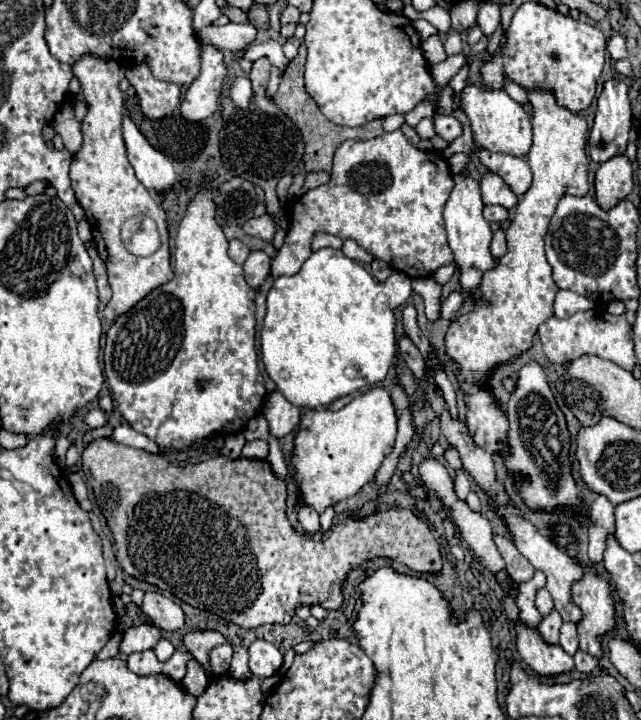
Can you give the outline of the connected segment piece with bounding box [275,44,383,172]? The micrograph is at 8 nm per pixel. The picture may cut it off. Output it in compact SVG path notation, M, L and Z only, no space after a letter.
M305 44L299 46L299 54L289 62L289 66L285 68L285 74L281 78L281 86L279 86L279 92L275 96L275 104L279 106L281 112L285 112L297 126L299 130L303 132L303 142L305 142L305 156L303 156L303 162L305 162L305 170L307 172L313 172L313 170L325 170L325 172L331 172L331 160L333 160L333 154L335 154L335 148L339 148L339 144L343 140L369 140L369 138L377 138L383 134L383 126L381 126L381 120L371 120L367 122L365 126L361 128L347 128L347 126L341 126L341 130L331 124L317 108L317 104L307 96L305 92L305 86L303 86L303 68L305 68L305 56L307 56L307 48Z

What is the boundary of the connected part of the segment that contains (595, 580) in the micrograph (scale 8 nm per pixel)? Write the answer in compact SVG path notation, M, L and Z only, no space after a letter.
M585 568L583 578L573 584L573 600L583 610L583 620L577 624L579 648L601 658L601 634L615 626L609 582L593 568Z

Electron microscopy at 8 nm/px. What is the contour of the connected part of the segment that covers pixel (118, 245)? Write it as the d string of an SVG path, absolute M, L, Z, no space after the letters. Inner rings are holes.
M83 56L73 66L73 72L81 82L83 98L89 102L89 112L83 120L83 146L73 156L69 178L71 178L73 192L85 210L85 218L91 224L93 238L107 266L109 284L113 290L113 296L103 310L103 318L115 320L117 316L133 308L139 300L143 300L151 290L171 280L173 270L171 270L171 260L169 260L171 256L169 256L169 242L167 242L167 222L165 222L165 212L151 198L149 190L137 180L135 170L127 160L125 142L121 136L125 98L123 98L123 92L117 88L119 82L125 78L125 68L111 58ZM133 214L145 214L153 218L159 226L161 248L149 258L133 256L131 252L127 252L127 248L123 246L119 238L121 224Z

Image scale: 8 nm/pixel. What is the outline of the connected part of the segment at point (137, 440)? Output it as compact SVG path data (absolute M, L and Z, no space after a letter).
M121 424L113 430L113 436L111 436L115 442L119 444L127 444L127 446L133 446L133 448L141 448L141 450L147 450L147 452L153 452L153 454L159 454L163 452L155 442L151 442L147 436L135 432L129 424Z

